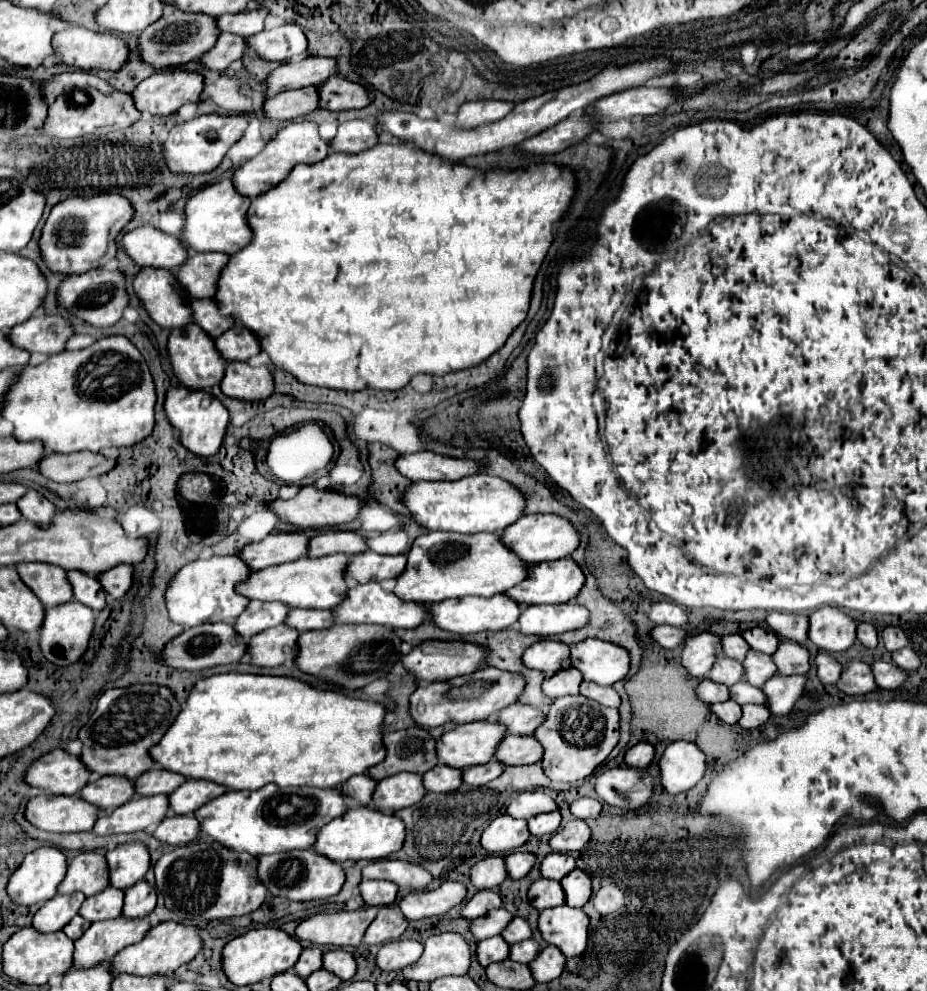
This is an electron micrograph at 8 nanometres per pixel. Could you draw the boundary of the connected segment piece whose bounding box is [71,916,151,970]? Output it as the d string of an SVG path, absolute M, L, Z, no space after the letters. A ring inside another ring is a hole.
M119 916L105 922L93 922L89 930L79 940L75 940L71 970L93 968L109 962L125 946L143 940L149 928L147 916L135 920Z

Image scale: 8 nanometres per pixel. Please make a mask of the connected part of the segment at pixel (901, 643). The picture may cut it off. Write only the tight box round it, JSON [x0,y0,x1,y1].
[881,626,907,652]

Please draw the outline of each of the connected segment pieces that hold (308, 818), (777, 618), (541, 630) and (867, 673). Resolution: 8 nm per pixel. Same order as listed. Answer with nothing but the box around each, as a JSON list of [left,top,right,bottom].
[[195,784,347,856],[767,612,809,644],[517,600,589,636],[837,660,877,696]]

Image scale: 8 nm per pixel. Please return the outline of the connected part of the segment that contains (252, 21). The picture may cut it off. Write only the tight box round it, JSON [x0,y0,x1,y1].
[217,8,269,38]

